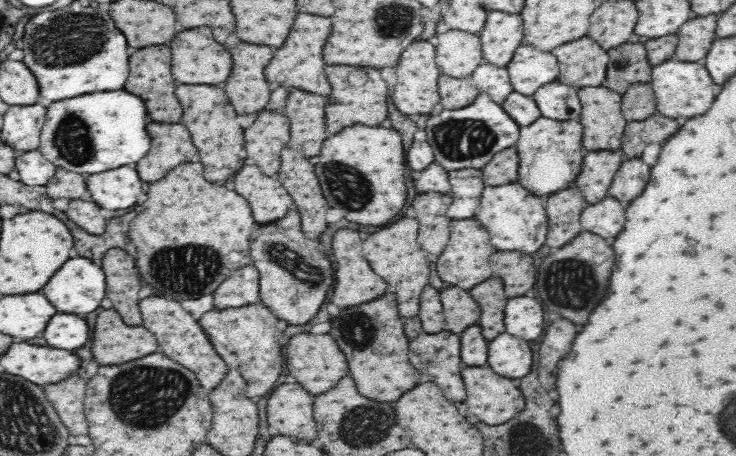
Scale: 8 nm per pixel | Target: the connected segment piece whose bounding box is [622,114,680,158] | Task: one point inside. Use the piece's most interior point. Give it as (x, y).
(657, 128)

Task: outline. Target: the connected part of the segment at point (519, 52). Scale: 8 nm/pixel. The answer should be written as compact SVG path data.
M520 46L514 51L512 60L507 64L510 82L514 92L532 96L540 87L558 78L558 60L550 52L540 52L532 46Z

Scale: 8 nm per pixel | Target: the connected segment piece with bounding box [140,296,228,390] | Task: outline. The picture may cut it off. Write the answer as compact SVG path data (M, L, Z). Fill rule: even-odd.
M150 296L150 298L140 300L140 310L142 310L144 326L158 338L158 344L166 356L180 362L188 370L196 372L196 376L204 388L212 390L220 384L220 380L226 376L226 372L218 372L218 370L228 370L224 360L214 352L212 344L208 342L208 336L202 332L198 322L178 302L166 300L162 296Z

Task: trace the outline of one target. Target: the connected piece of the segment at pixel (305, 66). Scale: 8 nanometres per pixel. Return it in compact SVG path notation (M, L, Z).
M298 14L288 34L288 40L284 42L282 48L274 52L272 62L264 72L268 82L278 82L280 86L294 86L316 94L330 94L330 84L324 74L324 58L322 58L322 46L330 36L330 28L332 28L330 18L314 14Z

